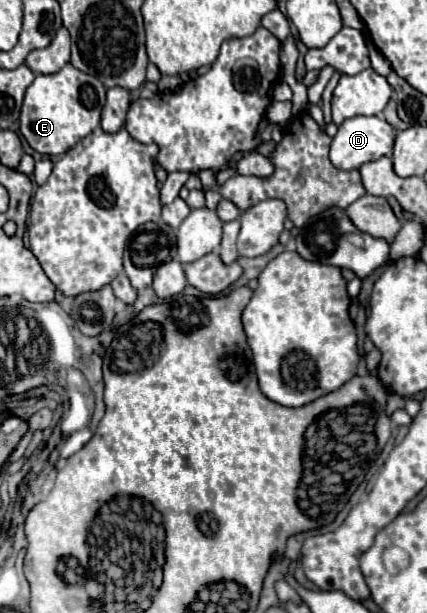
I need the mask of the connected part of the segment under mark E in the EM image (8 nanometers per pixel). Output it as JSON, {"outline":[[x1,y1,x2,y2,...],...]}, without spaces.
{"outline":[[68,63,54,75,36,75,34,83,26,89,20,115,20,133,40,155,64,155,82,137,100,127,104,105,106,87,92,75,86,75]]}

